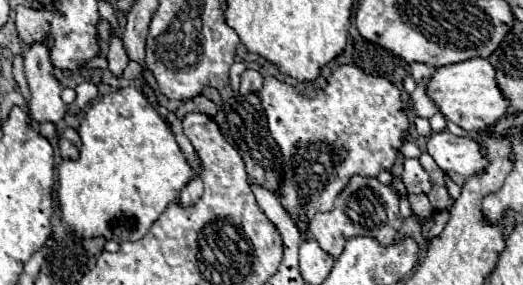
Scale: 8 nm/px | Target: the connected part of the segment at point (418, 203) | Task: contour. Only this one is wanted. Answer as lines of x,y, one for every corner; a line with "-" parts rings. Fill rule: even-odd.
409,194
409,203
412,211
414,211
420,219
428,219
428,217
432,215
432,211
434,211
434,207
432,207
425,194

